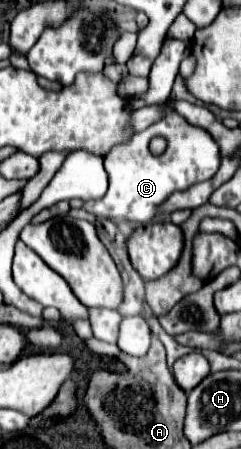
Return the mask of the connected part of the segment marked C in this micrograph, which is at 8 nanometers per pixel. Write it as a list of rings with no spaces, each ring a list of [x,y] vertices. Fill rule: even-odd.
[[[167,112],[167,116],[143,132],[137,132],[129,144],[113,148],[105,156],[105,170],[109,174],[109,190],[99,200],[87,200],[83,208],[95,216],[103,218],[125,218],[135,224],[151,224],[159,214],[159,206],[173,194],[191,188],[203,180],[215,176],[221,166],[221,152],[217,142],[205,132],[189,124],[177,112]],[[161,136],[167,140],[167,148],[163,154],[155,156],[149,150],[149,142]]]

